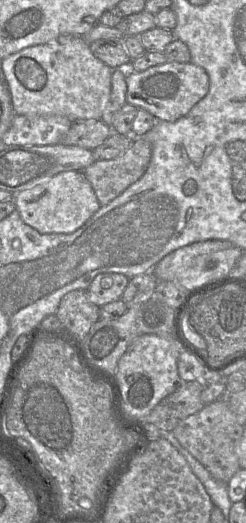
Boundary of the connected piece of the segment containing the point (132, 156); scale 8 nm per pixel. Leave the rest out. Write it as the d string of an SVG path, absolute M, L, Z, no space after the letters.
M134 138L131 146L120 156L109 160L98 160L83 170L101 206L107 205L131 184L138 181L148 168L152 157L152 146L143 138Z

